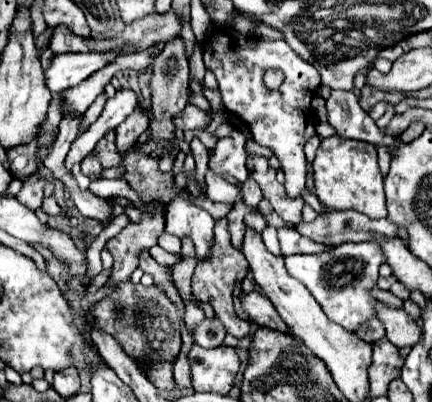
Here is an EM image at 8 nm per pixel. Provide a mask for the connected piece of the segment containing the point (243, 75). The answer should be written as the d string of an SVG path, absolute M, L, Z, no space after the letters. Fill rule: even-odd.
M219 28L203 46L205 66L215 74L219 92L227 112L243 118L253 132L257 144L275 152L285 172L285 190L289 198L301 198L305 188L305 142L315 134L315 114L311 100L321 86L315 66L299 58L285 40L265 42L257 36L245 36L231 28ZM267 68L279 68L285 74L285 82L279 90L267 90L263 84L263 72Z

